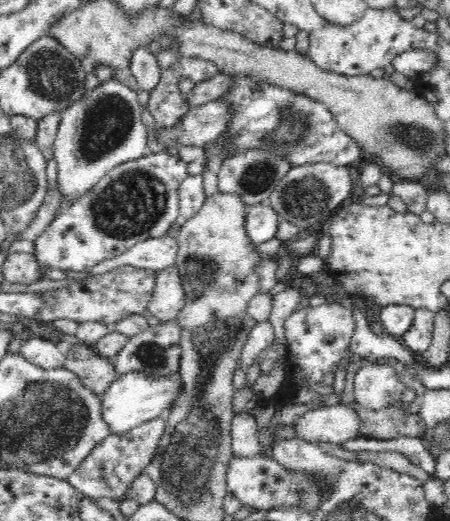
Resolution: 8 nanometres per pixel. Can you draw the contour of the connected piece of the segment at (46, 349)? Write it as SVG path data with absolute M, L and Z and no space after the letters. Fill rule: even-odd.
M25 335L25 342L22 345L18 354L33 365L45 369L64 368L66 356L59 351L55 340Z

